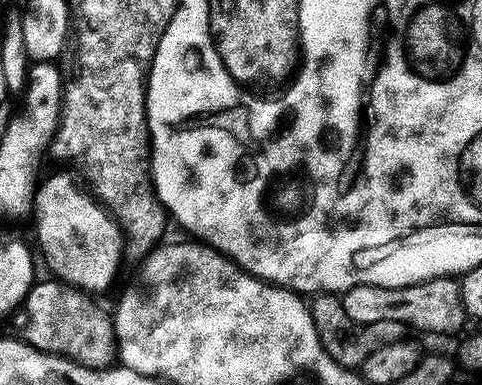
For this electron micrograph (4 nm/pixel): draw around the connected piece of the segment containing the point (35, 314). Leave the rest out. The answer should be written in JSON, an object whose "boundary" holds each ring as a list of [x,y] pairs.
{"boundary":[[[36,282],[25,300],[27,320],[23,323],[22,338],[39,351],[61,355],[83,367],[110,367],[116,362],[117,350],[112,316],[94,303],[90,294],[65,283]]]}

